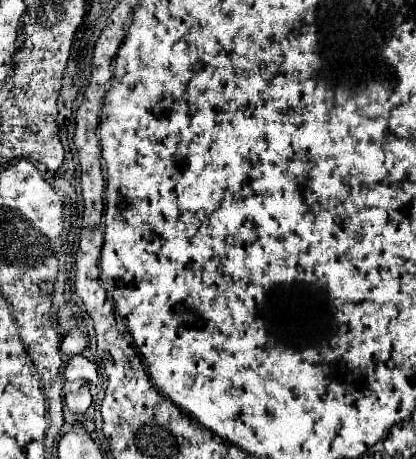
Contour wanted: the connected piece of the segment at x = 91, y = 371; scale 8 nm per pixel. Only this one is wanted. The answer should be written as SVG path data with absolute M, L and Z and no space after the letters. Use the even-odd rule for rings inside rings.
M82 354L70 357L66 369L64 369L66 381L84 380L88 383L96 383L98 380L97 366L90 362Z

